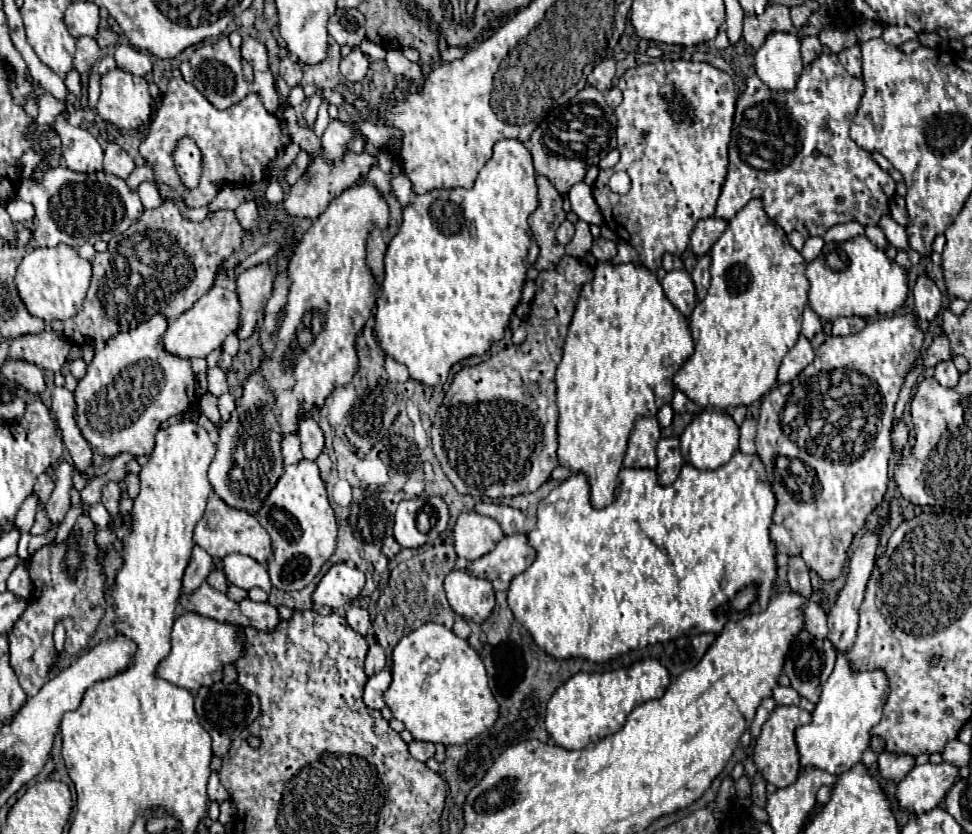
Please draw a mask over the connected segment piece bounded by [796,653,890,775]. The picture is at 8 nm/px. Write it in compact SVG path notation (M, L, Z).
M838 653L836 667L822 687L820 701L812 711L812 721L796 729L800 765L820 767L832 775L844 773L856 765L862 759L864 749L870 745L870 731L882 717L888 693L888 675L882 669L856 671L852 669L846 653Z

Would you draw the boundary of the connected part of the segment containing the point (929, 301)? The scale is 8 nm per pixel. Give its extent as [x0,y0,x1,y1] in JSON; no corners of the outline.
[914,277,942,321]

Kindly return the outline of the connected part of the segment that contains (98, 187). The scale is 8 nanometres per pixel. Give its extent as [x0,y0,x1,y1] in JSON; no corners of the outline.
[20,167,144,247]

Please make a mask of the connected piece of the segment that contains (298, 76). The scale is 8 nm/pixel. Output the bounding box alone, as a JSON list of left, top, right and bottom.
[278,57,302,87]

